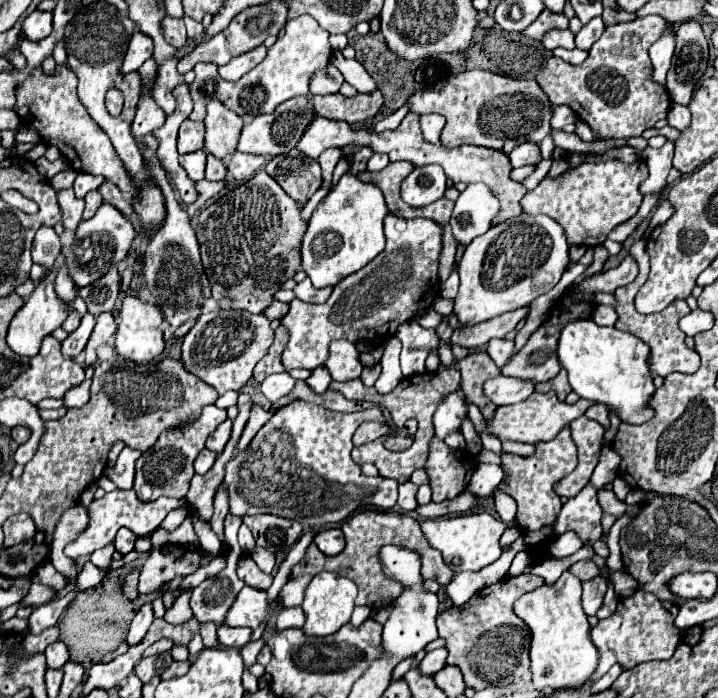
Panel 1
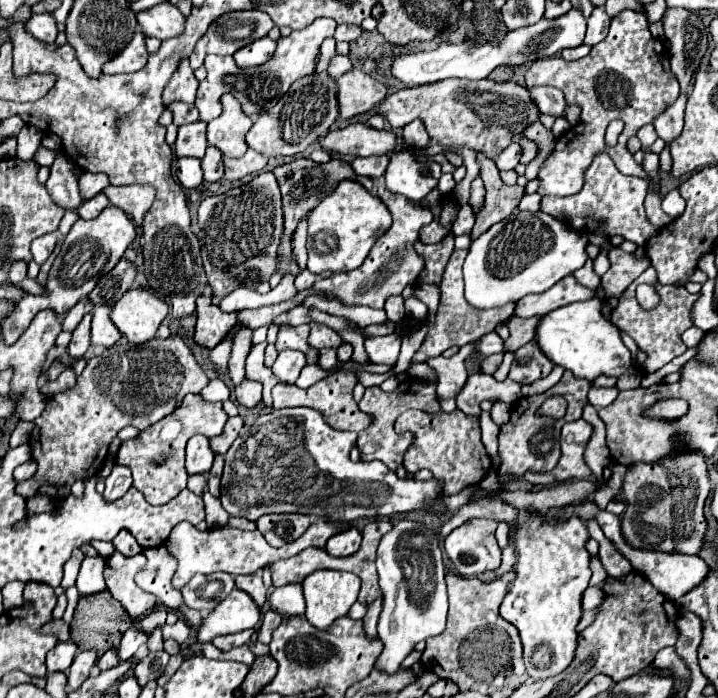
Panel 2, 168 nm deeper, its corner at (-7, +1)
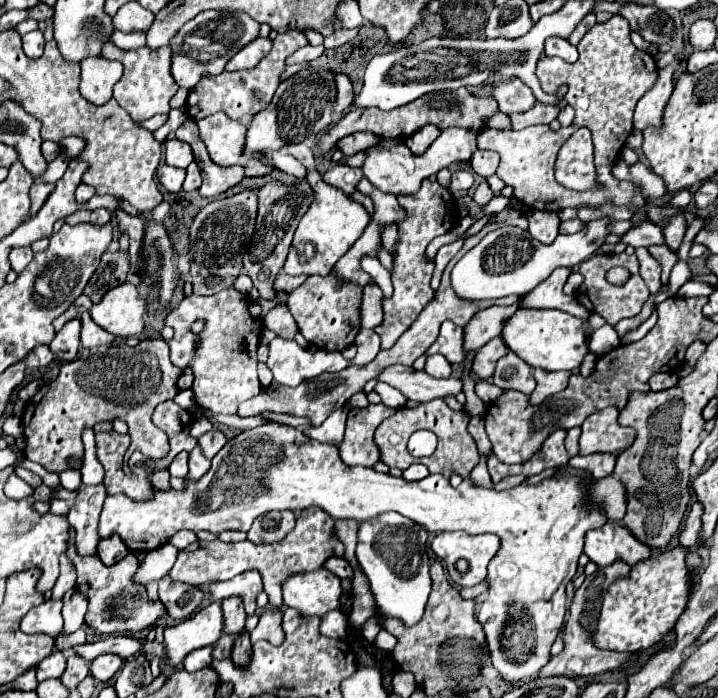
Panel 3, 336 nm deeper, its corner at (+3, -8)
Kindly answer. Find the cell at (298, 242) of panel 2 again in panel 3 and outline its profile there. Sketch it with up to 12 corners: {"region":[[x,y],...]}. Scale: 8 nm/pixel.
{"region":[[286,305],[264,315],[266,329],[294,339],[296,321]]}

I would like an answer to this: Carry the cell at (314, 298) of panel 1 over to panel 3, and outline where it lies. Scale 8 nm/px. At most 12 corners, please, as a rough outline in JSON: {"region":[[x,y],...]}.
{"region":[[280,271],[274,289],[292,293],[306,275],[286,275]]}

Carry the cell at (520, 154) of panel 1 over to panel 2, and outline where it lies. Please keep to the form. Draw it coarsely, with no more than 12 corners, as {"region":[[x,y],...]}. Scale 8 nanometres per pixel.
{"region":[[512,142],[498,158],[500,170],[512,170],[522,156],[522,146]]}

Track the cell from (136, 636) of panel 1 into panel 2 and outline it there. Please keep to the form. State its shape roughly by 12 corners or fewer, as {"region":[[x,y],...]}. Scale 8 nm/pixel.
{"region":[[138,624],[124,632],[120,648],[120,660],[134,656],[148,634]]}

